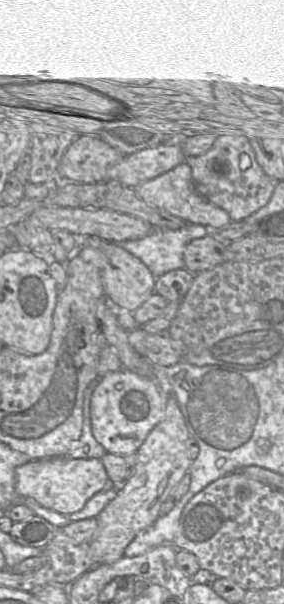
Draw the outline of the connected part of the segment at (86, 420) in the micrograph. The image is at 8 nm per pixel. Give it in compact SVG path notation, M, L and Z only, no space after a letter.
M98 380L91 381L84 391L83 400L83 425L79 441L75 441L73 448L68 452L67 456L73 459L101 459L107 451L95 440L91 431L90 404L94 389L98 384Z

